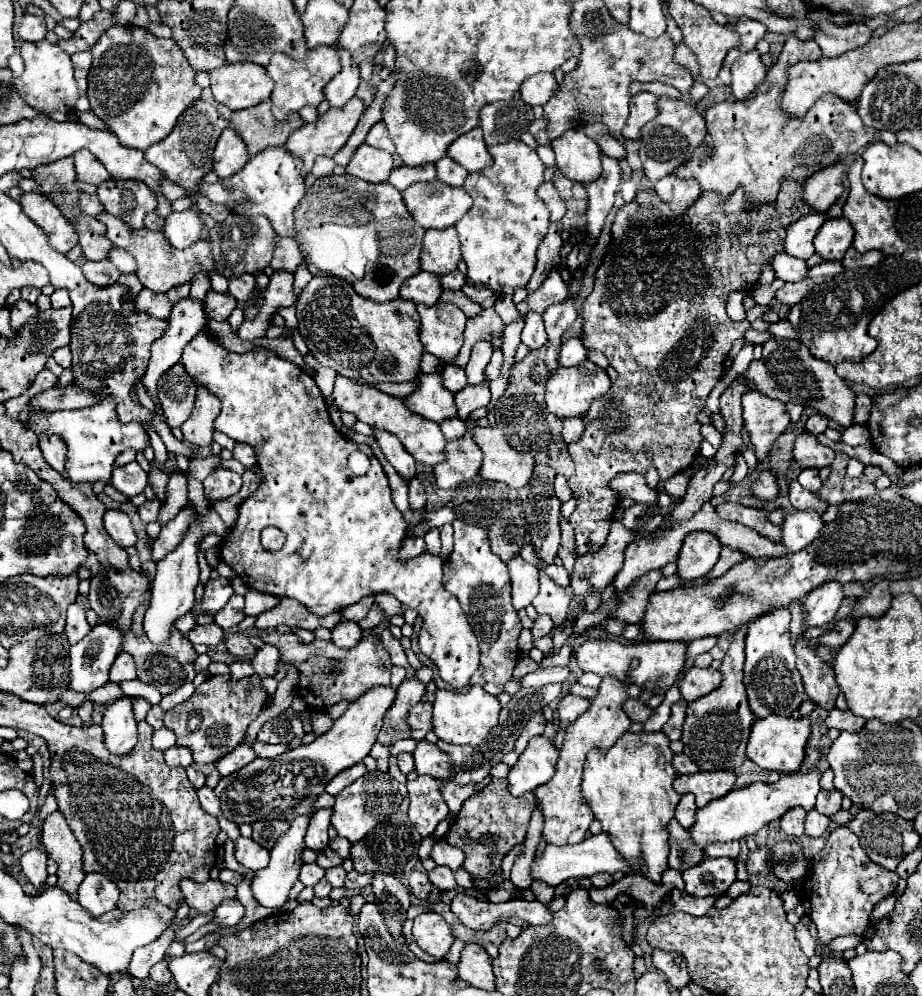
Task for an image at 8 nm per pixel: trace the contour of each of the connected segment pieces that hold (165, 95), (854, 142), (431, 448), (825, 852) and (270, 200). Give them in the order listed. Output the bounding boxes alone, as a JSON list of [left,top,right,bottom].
[[88,25,202,151],[676,39,876,207],[328,375,446,465],[798,827,898,943],[198,147,306,237]]

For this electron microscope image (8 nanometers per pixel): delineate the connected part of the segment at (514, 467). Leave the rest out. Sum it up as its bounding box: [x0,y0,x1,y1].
[474,427,534,489]

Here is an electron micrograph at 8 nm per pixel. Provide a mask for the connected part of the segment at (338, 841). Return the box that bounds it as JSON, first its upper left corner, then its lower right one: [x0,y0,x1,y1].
[330,837,350,859]

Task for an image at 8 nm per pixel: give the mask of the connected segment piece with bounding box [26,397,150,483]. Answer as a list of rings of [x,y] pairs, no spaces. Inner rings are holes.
[[[112,397],[84,407],[76,411],[54,411],[54,413],[32,413],[30,421],[26,423],[28,429],[32,429],[36,435],[40,433],[56,433],[60,435],[66,445],[68,445],[68,455],[66,455],[66,475],[74,483],[96,483],[104,481],[110,483],[112,469],[116,457],[132,447],[136,451],[146,449],[150,445],[148,435],[138,423],[128,423],[122,425],[116,417],[116,403]]]

